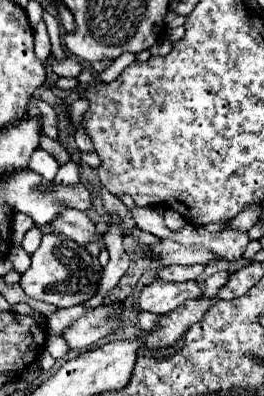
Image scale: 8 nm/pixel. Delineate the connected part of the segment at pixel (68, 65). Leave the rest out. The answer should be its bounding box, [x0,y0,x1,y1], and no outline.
[50,58,82,78]

